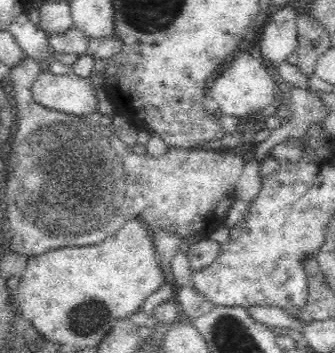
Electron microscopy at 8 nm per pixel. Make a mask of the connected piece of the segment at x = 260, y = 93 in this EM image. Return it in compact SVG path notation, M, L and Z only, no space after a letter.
M243 51L236 55L220 75L211 80L206 95L218 104L218 110L222 115L243 120L246 117L254 118L272 104L275 99L275 87L262 64L248 52Z

